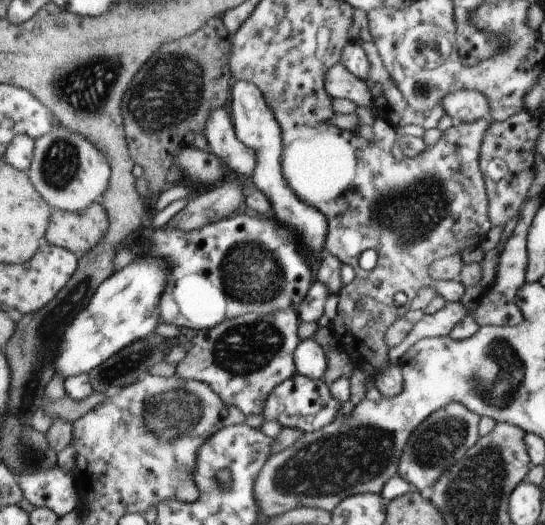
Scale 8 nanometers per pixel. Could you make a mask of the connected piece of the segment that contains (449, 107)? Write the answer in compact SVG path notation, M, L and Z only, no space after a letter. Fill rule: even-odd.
M471 89L446 94L439 105L454 123L473 123L490 115L490 104L484 94Z

